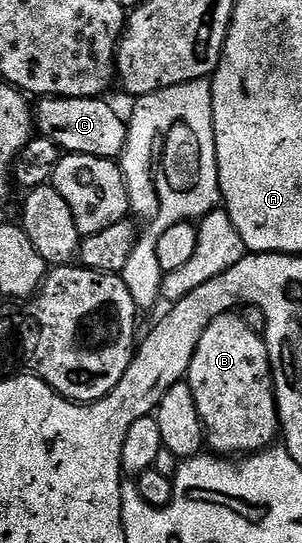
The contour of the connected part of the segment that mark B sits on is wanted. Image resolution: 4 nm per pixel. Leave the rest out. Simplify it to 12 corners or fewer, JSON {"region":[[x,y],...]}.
{"region":[[217,315],[190,386],[211,452],[279,438],[265,338]]}

